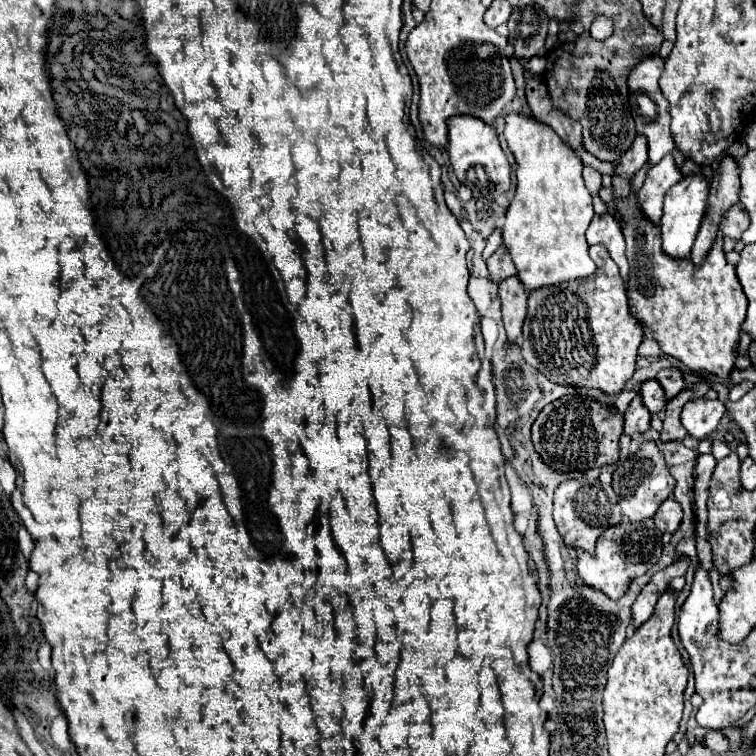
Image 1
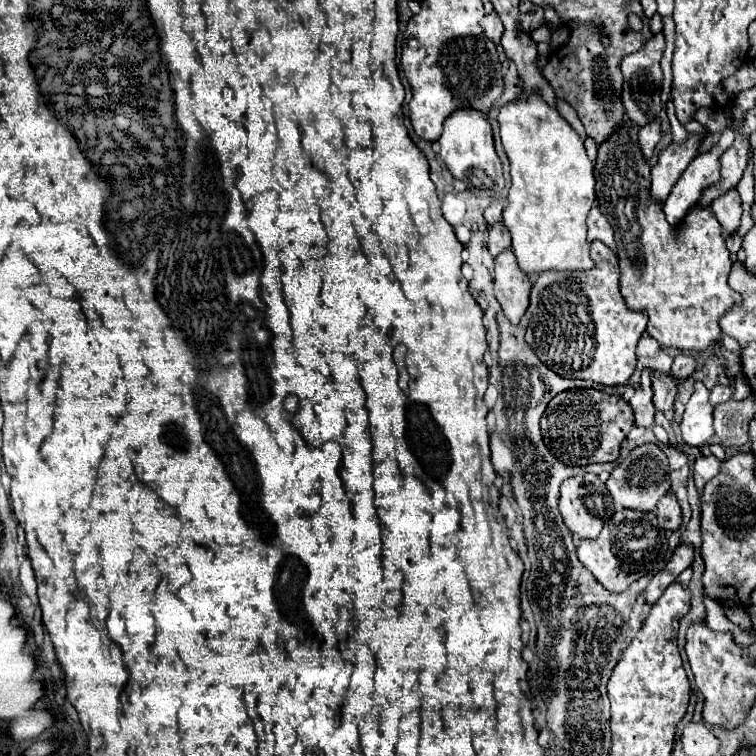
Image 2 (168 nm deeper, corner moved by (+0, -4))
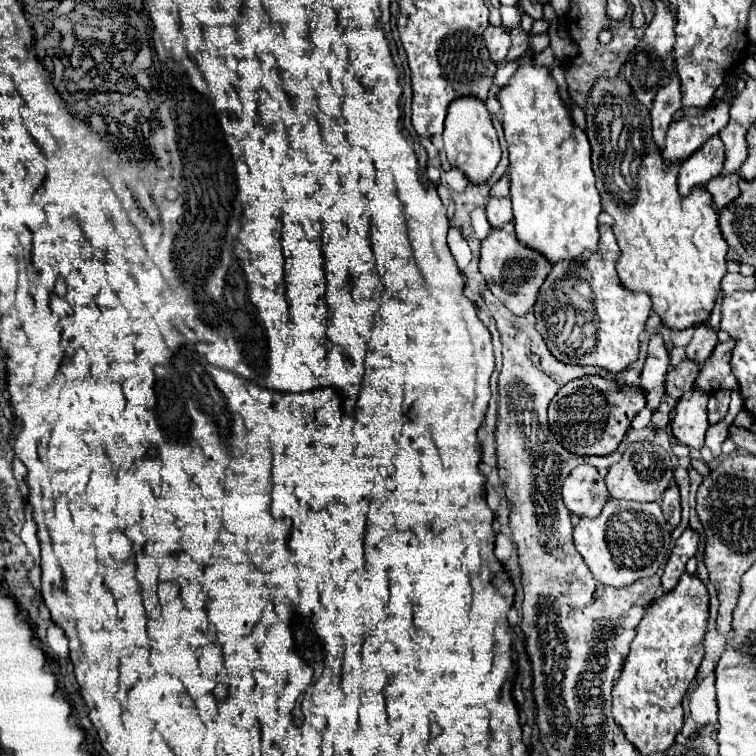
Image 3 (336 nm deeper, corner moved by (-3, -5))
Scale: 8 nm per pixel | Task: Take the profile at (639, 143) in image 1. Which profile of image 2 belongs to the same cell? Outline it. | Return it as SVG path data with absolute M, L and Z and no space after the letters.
M650 121L648 125L644 125L640 129L640 147L642 147L642 153L644 157L652 157L658 141L662 137L662 131L660 131L660 121Z

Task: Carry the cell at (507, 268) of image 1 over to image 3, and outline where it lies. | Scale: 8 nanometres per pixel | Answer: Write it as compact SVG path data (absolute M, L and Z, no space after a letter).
M489 198L487 200L487 220L489 220L491 228L495 228L495 230L499 230L499 226L513 222L511 200L509 198Z

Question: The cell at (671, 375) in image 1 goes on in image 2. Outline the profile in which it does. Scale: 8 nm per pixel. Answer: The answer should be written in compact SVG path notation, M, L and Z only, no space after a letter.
M684 353L676 355L674 365L672 365L672 371L670 371L672 375L676 375L676 379L686 379L686 377L690 377L694 371L696 371L696 359L694 359L694 357L684 355Z

